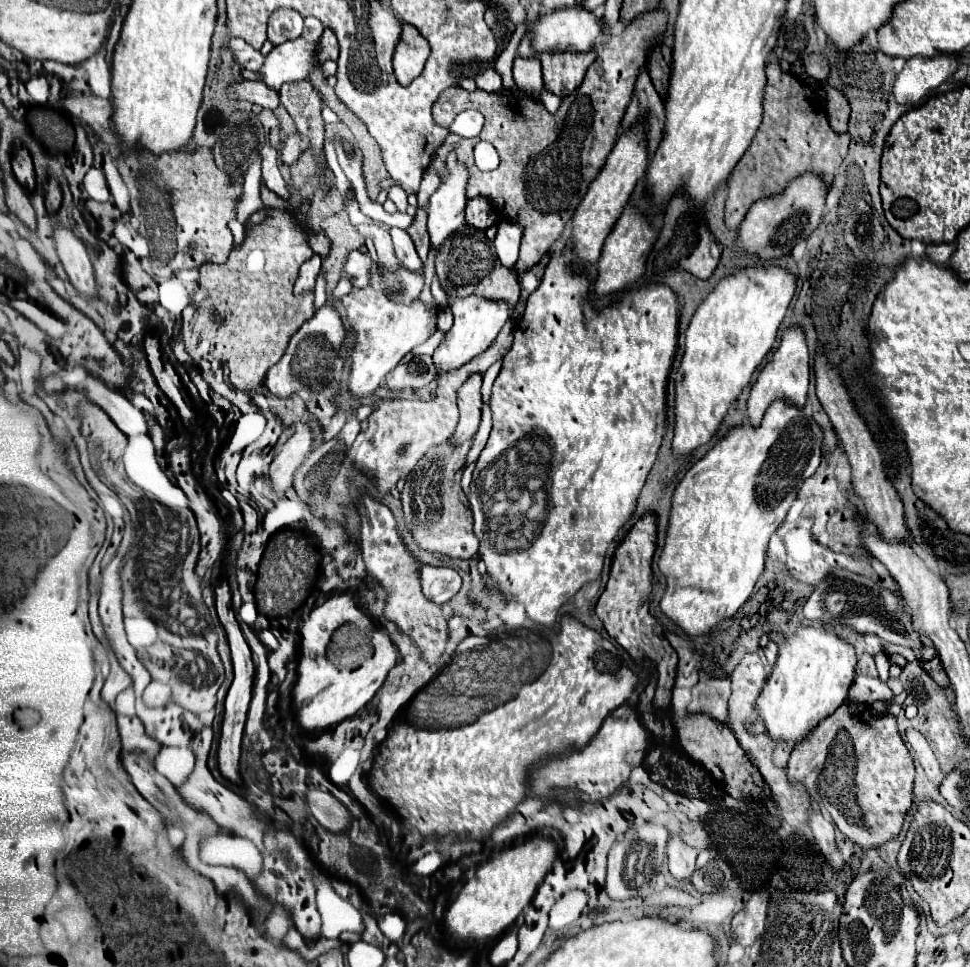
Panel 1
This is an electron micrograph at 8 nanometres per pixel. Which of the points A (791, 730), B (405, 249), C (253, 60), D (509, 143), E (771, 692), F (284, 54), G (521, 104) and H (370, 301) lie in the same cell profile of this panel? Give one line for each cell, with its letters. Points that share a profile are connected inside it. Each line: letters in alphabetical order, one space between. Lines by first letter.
A E
B
C
D G
F
H

